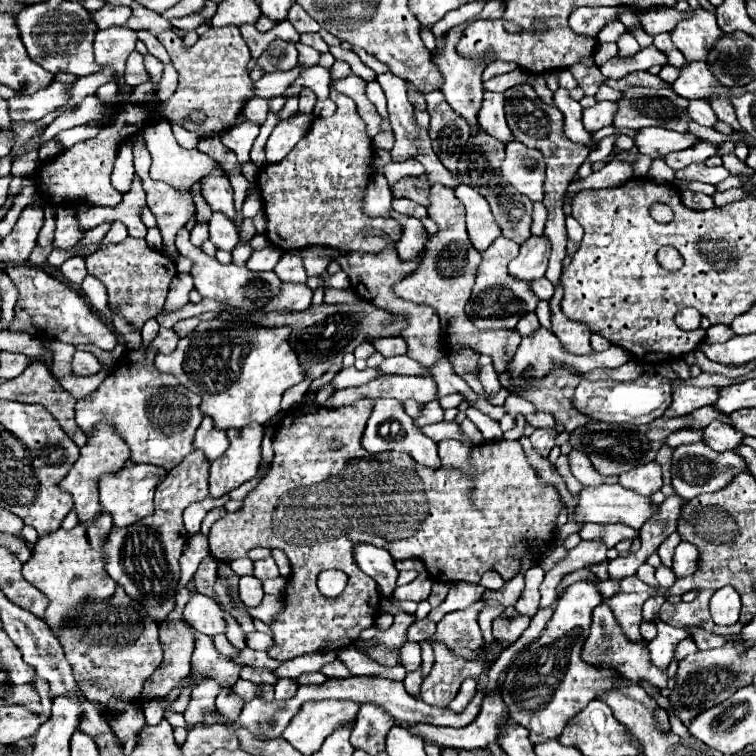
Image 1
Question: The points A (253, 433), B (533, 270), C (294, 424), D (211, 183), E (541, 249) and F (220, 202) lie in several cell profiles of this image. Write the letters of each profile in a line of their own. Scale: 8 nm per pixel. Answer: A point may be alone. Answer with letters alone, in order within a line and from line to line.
A
B E
C
D F

